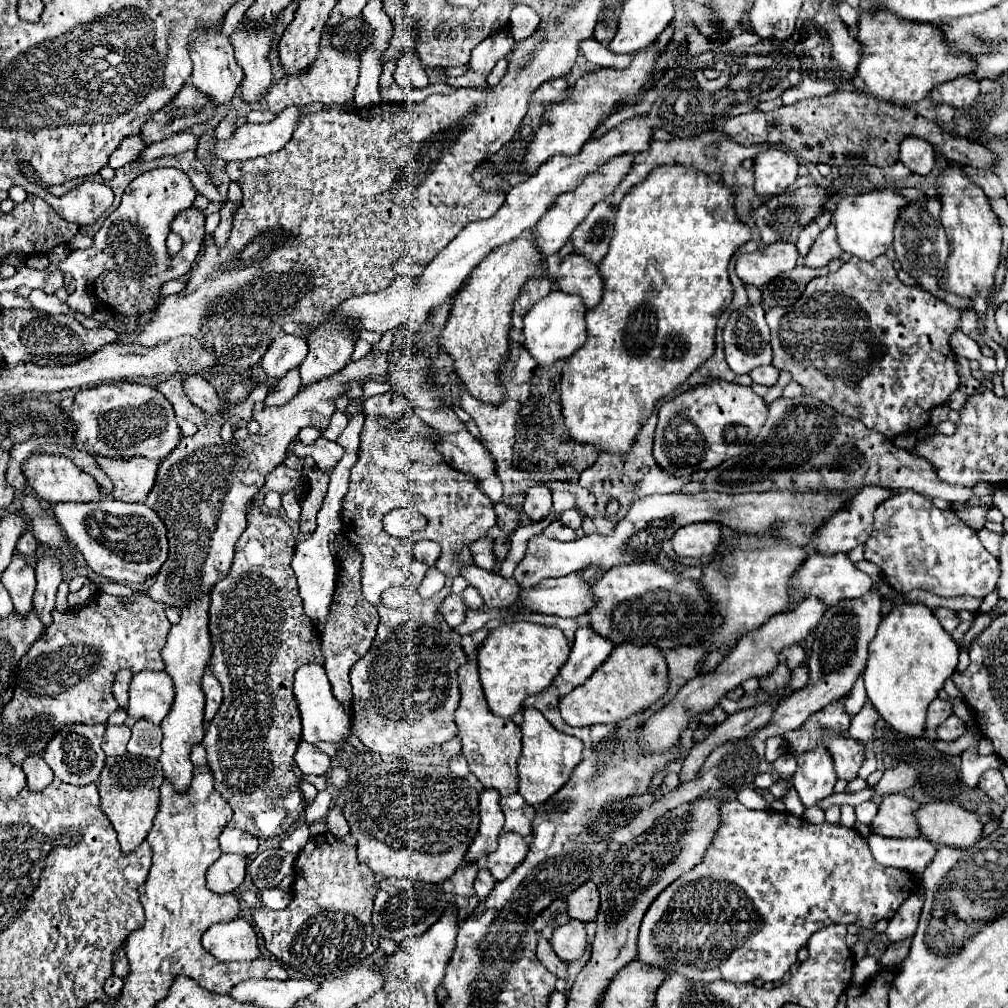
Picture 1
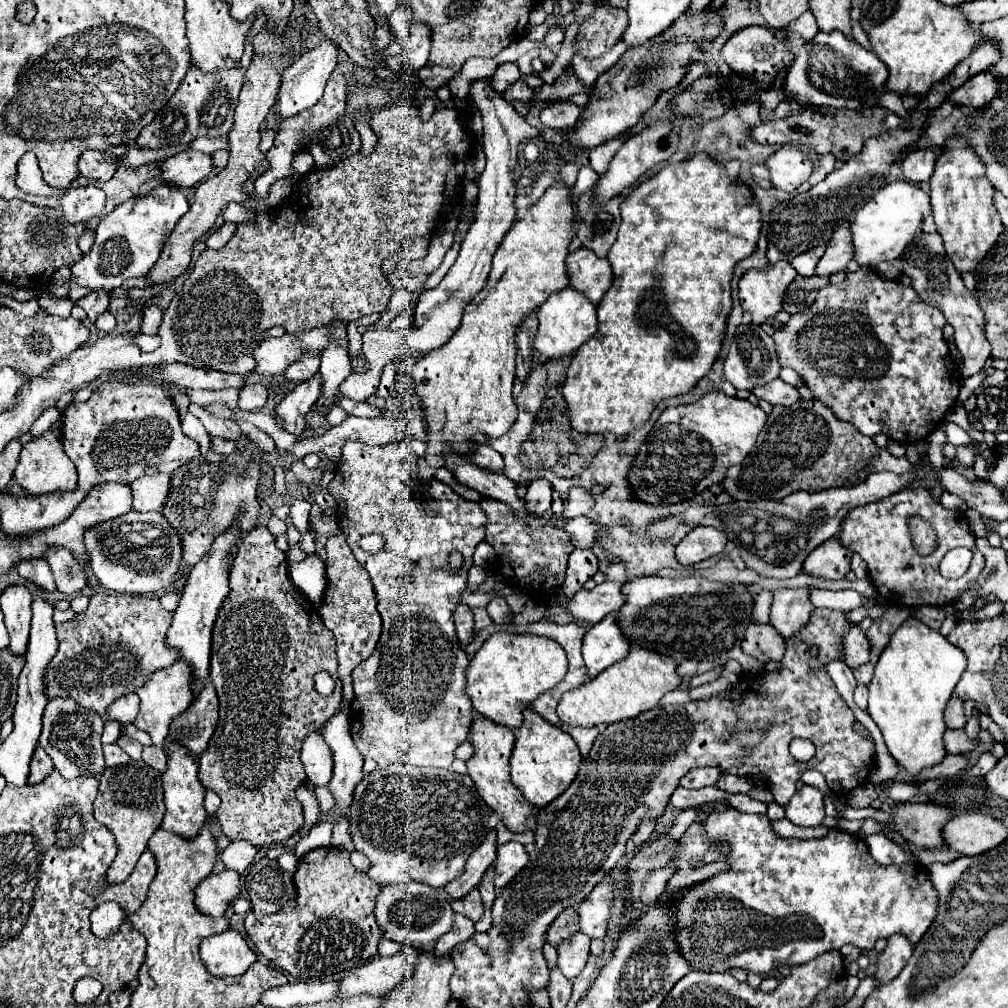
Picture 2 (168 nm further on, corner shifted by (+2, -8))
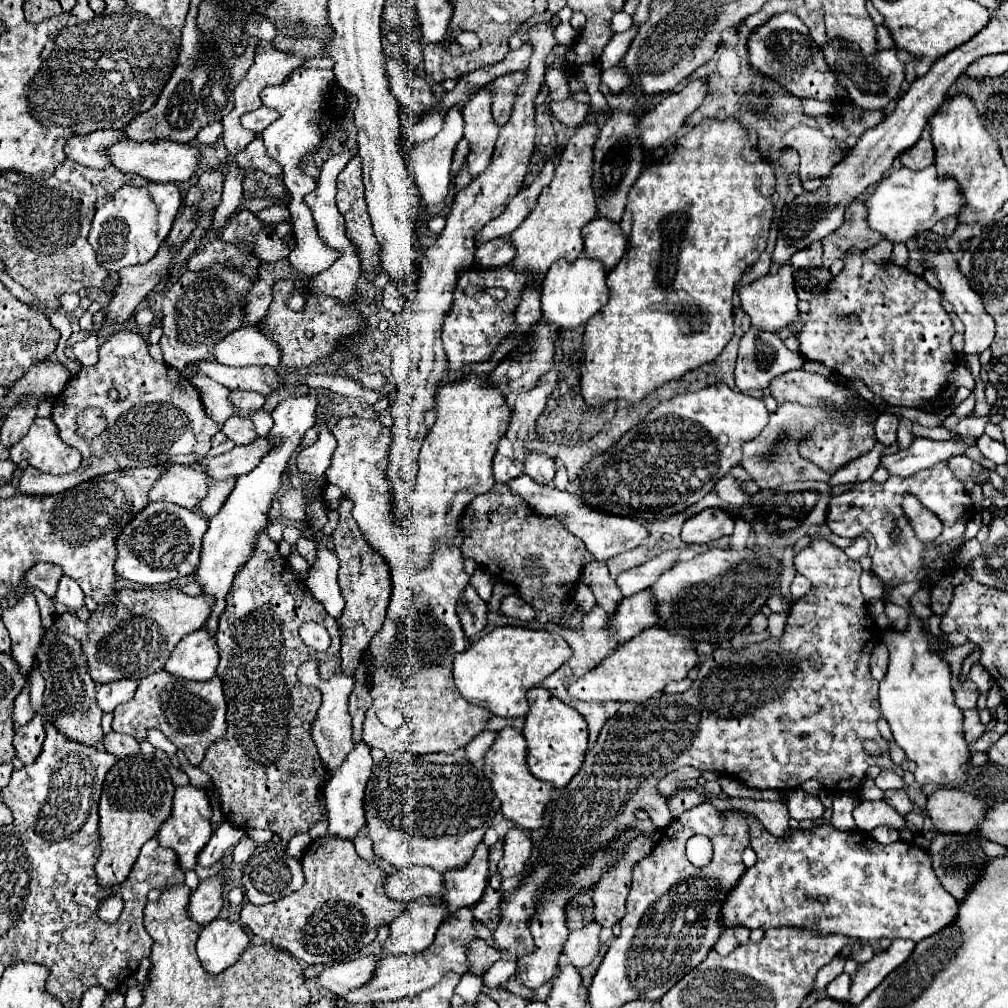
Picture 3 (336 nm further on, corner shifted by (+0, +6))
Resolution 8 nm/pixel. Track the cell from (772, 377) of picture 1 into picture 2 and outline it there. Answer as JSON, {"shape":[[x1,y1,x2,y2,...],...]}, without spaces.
{"shape":[[775,379,773,383,765,383,761,387,755,387,753,395,757,399,769,401,771,405,783,405,783,407,793,407,795,403,801,401,797,387,793,387,781,379]]}

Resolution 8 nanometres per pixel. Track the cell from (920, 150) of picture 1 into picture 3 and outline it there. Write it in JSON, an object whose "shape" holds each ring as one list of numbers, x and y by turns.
{"shape":[[925,129,921,139,911,149,907,149,905,153,899,155,899,161,909,169,925,169,925,167,933,165,935,149,931,143,931,131]]}

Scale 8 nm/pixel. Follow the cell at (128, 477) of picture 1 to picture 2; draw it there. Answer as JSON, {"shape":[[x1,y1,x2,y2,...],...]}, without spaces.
{"shape":[[145,475,131,483,135,511,161,511,171,487,171,475]]}

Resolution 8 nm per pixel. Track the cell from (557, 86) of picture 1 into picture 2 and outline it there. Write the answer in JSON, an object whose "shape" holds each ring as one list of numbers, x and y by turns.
{"shape":[[555,101,541,111,541,123,553,129,573,127,579,121,579,115,581,115,581,107,573,105,571,101]]}

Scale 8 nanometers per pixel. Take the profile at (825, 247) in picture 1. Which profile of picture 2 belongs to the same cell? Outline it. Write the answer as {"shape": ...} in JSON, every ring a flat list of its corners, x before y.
{"shape":[[845,223,835,231,831,241,827,243,827,251,821,257,817,265,817,275,831,275,837,271,845,271,847,263,853,259,853,247,851,247,851,229]]}

